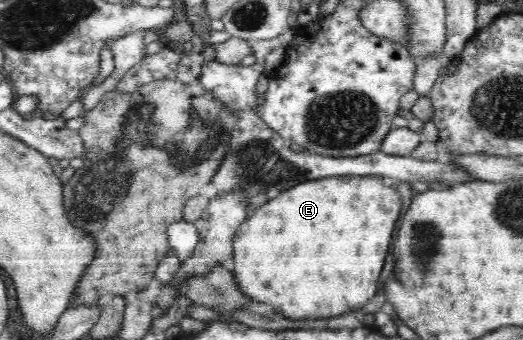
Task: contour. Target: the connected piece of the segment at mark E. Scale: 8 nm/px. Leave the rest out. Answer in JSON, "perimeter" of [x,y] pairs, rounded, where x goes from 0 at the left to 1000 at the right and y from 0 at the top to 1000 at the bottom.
{"perimeter":[[[625,518],[568,541],[507,594],[457,659],[442,759],[457,856],[484,885],[518,894],[530,924],[553,941],[637,935],[685,912],[721,865],[725,806],[763,635],[767,582],[751,553],[732,547],[728,518]]]}

